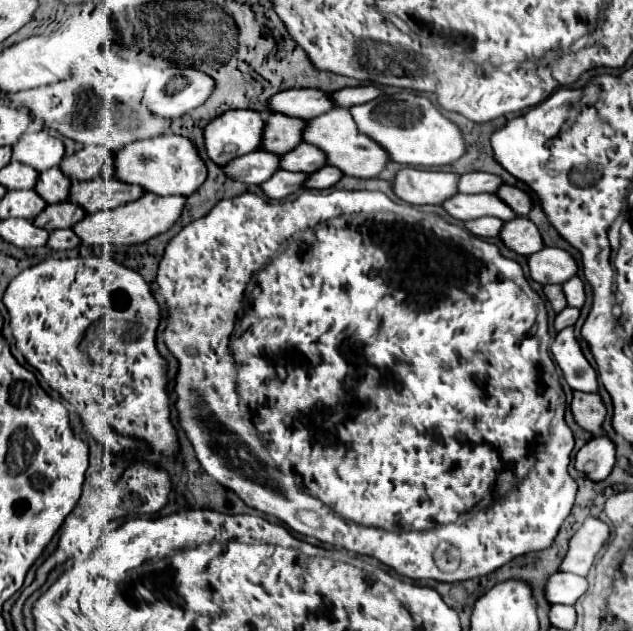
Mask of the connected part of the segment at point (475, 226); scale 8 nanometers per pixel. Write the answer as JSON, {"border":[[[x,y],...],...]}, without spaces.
{"border":[[[475,218],[475,220],[469,220],[465,222],[467,230],[479,238],[493,238],[493,236],[499,236],[501,234],[501,228],[503,228],[503,220],[499,218]]]}

